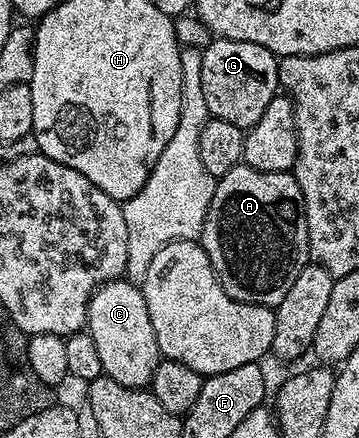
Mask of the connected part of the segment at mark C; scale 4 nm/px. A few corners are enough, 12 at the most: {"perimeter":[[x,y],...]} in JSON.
{"perimeter":[[124,277],[89,302],[103,372],[145,389],[163,356],[147,301]]}

